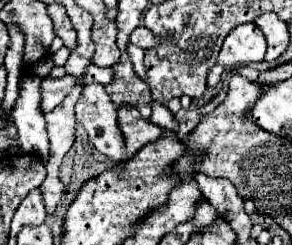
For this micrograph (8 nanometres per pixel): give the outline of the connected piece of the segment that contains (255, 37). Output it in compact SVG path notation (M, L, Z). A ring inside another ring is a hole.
M246 23L238 29L232 29L232 33L224 39L216 65L208 71L208 87L216 87L222 73L232 65L264 61L264 53L266 39L262 37L262 31L254 23Z

